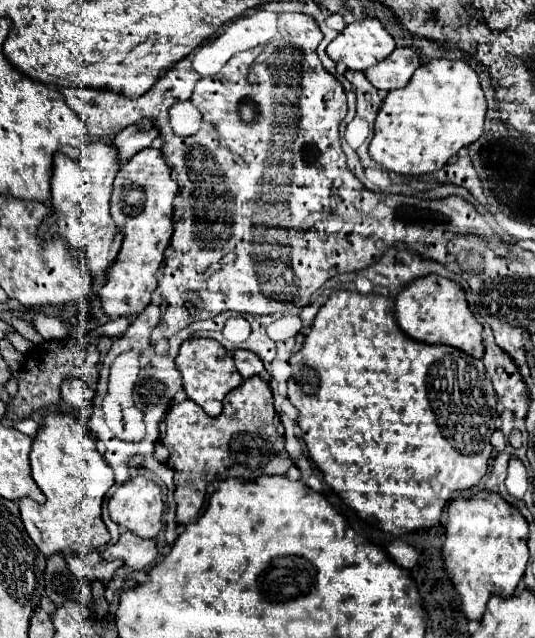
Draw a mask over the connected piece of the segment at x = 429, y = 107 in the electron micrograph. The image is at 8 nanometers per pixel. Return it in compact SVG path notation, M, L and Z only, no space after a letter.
M435 59L427 65L421 65L415 71L415 77L411 77L411 81L403 89L395 89L387 95L373 127L369 155L377 165L389 171L395 171L401 175L417 175L417 177L429 175L441 169L449 161L449 157L457 155L461 147L471 145L483 135L485 111L487 111L487 101L479 85L477 73L465 61Z

